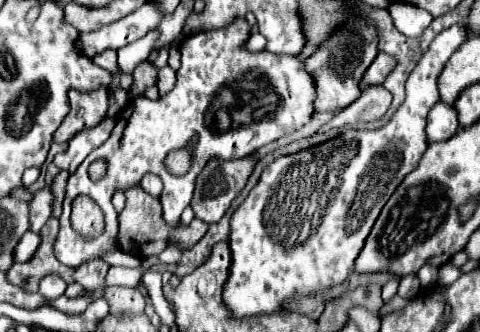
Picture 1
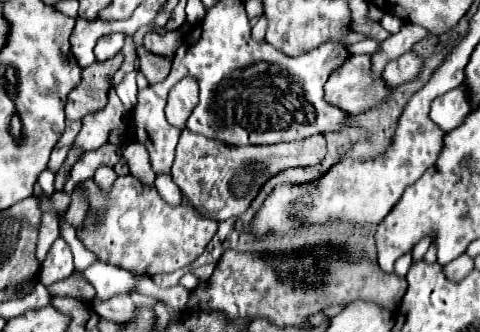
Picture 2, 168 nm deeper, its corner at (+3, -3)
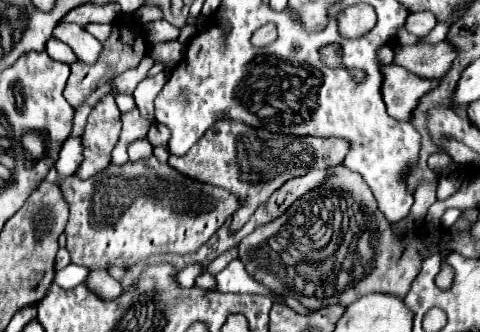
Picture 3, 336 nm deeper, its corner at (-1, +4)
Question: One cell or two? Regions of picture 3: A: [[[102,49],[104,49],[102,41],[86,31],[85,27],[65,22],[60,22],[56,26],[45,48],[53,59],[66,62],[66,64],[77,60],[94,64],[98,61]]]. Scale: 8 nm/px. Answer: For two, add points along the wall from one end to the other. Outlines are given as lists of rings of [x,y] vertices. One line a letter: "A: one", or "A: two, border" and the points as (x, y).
A: two, border (53, 36), (65, 42), (77, 59)

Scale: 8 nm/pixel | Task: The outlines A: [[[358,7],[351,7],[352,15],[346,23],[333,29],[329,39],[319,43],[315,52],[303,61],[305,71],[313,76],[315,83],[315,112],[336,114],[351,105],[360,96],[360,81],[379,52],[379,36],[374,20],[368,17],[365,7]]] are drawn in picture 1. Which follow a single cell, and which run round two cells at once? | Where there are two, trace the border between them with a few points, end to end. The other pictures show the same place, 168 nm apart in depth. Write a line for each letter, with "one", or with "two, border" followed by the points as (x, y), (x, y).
A: one

